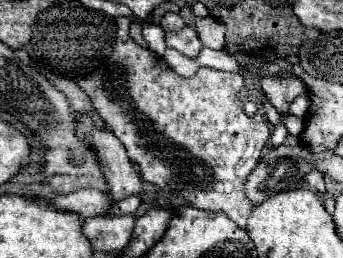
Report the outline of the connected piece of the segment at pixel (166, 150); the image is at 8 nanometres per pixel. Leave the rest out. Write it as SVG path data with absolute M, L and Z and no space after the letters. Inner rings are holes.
M117 17L117 41L115 41L115 45L113 45L111 55L107 57L107 63L103 63L103 67L99 67L99 71L95 71L95 75L83 75L83 79L75 79L75 83L77 83L77 85L81 87L81 91L91 99L93 109L105 119L105 123L111 127L111 131L115 133L115 137L123 141L123 145L125 145L125 149L127 149L127 153L129 153L129 159L139 165L141 177L143 177L145 181L149 181L149 183L153 183L153 185L157 185L157 187L161 187L161 189L167 189L169 183L175 183L177 189L173 191L173 195L179 195L179 197L187 199L193 207L199 207L199 209L223 211L223 213L227 213L227 217L233 219L239 227L245 227L245 225L247 225L247 219L249 219L249 215L251 215L253 205L245 199L243 183L245 183L247 175L251 173L251 169L257 167L257 163L259 163L259 159L261 159L261 151L263 151L263 147L265 147L267 141L269 141L271 131L269 131L267 119L265 119L263 115L259 115L259 113L249 117L249 115L243 111L241 101L235 97L237 91L245 91L245 89L243 89L245 81L243 81L243 77L241 77L239 73L231 75L231 73L227 73L227 71L223 73L223 71L215 71L215 69L207 69L207 67L205 67L205 69L199 69L193 77L175 75L175 71L171 71L171 67L167 67L167 63L165 63L163 59L157 59L157 55L155 55L153 51L143 49L141 45L137 45L137 43L129 37L129 29L127 29L129 23L131 23L131 19L127 19L127 17Z

